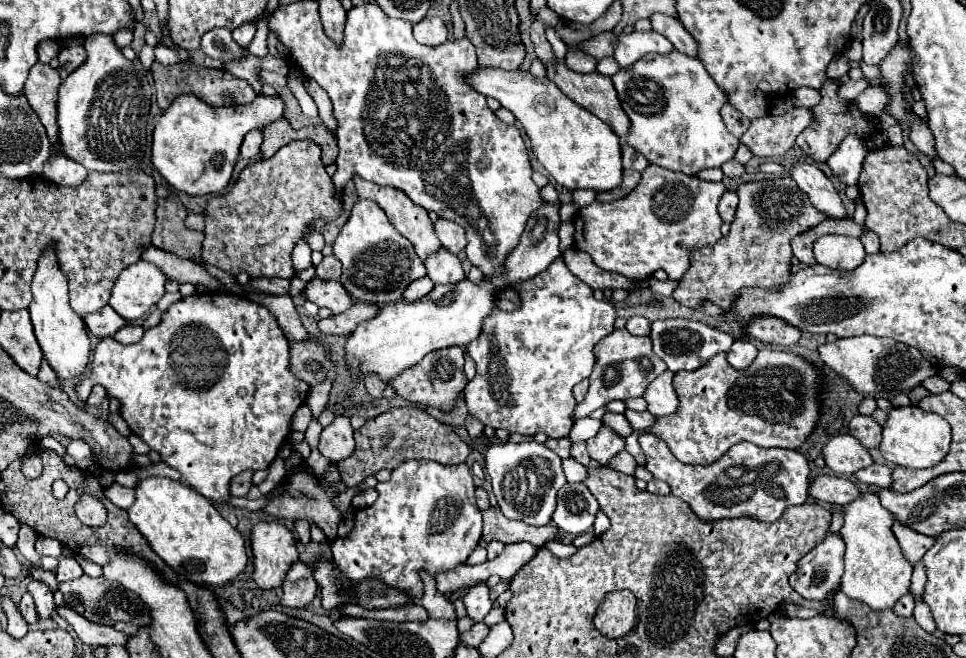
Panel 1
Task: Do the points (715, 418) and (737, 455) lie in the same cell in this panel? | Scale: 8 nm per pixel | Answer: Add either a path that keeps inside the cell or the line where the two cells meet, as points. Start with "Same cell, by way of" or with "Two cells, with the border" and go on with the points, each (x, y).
Two cells, with the border (673, 454), (684, 464), (708, 465), (721, 458), (733, 445), (743, 441), (756, 444), (760, 448), (792, 450)

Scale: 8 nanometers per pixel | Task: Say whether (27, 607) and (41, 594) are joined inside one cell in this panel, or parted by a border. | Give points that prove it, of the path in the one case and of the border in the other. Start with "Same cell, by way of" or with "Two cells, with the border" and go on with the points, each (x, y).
Two cells, with the border (28, 592), (33, 597), (33, 600), (36, 604), (38, 616), (41, 619)

